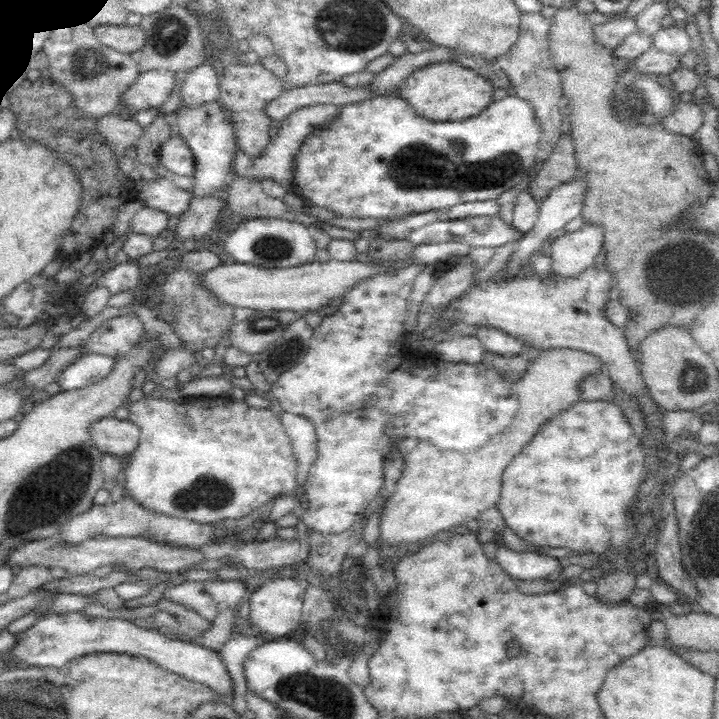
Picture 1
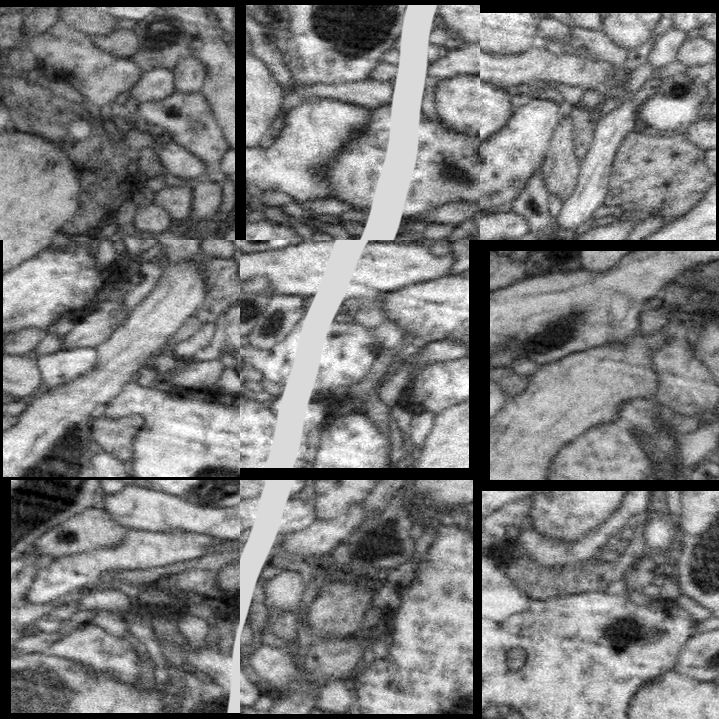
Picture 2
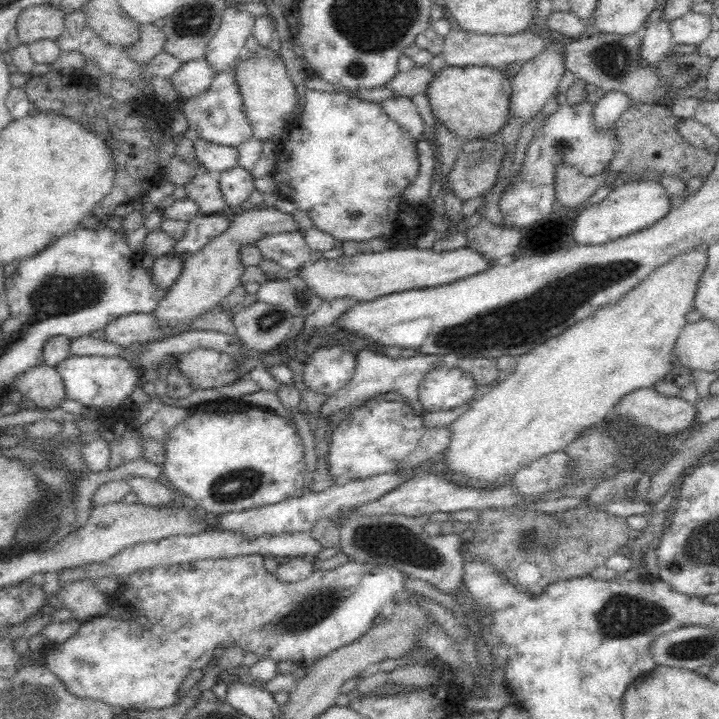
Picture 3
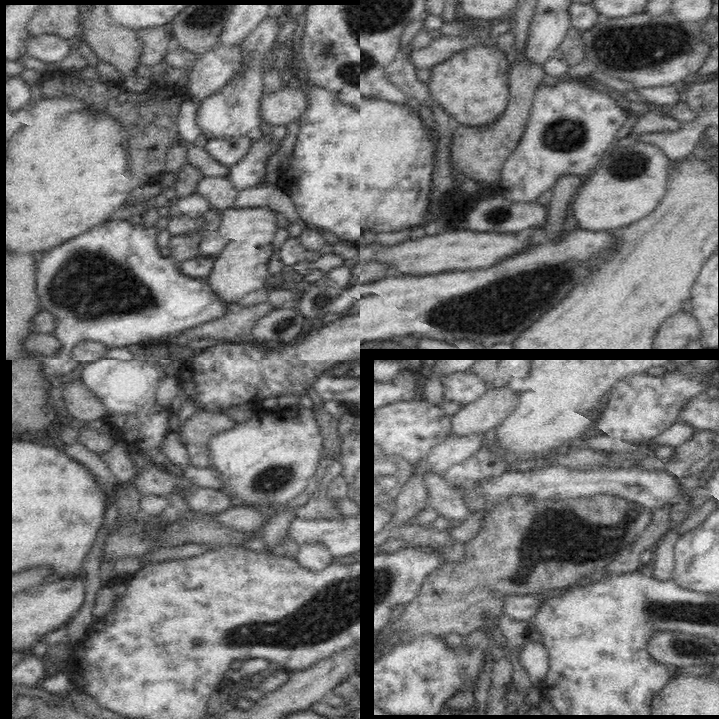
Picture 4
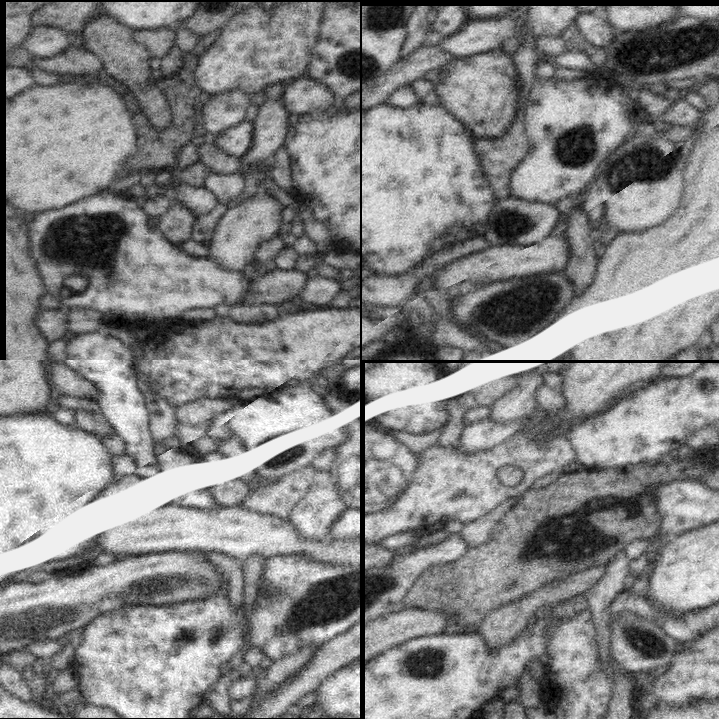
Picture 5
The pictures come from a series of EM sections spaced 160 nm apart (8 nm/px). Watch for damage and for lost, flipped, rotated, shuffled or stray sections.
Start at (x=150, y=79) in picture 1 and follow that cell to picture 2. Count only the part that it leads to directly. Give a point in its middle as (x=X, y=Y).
(x=156, y=84)

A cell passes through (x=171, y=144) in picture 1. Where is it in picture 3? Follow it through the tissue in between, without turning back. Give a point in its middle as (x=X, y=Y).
(x=215, y=159)

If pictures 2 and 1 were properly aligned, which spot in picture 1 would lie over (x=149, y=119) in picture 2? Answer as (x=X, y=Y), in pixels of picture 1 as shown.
(x=166, y=116)

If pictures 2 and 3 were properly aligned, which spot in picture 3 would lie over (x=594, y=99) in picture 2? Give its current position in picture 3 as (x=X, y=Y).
(x=581, y=83)

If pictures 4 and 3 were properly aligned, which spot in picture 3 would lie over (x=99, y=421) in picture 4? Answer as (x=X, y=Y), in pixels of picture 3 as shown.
(x=80, y=416)

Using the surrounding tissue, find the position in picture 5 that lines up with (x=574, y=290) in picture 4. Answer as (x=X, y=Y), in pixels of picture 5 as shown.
(x=587, y=296)

